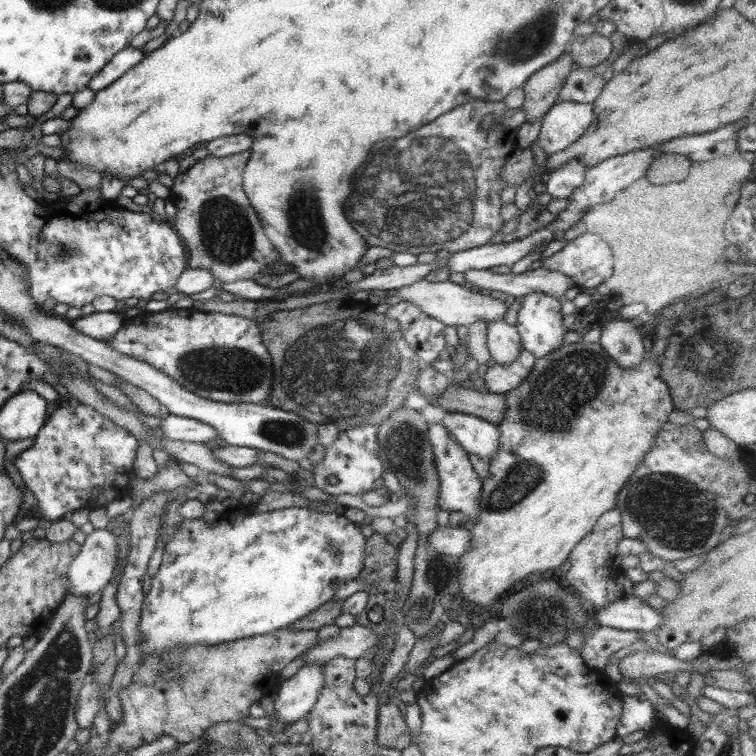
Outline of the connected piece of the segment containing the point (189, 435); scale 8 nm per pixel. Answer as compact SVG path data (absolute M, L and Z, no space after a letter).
M175 415L162 416L158 427L163 432L162 436L181 442L205 444L211 439L219 438L219 432L205 422Z

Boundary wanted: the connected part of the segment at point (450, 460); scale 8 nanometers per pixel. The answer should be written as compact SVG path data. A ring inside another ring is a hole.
M429 423L427 427L427 438L433 450L433 462L439 478L439 493L437 493L437 504L440 510L453 510L461 512L467 519L475 521L481 513L481 485L482 481L473 471L467 460L467 453L451 439L451 436L441 424Z

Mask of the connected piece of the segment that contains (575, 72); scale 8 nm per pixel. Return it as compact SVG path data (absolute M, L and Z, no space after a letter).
M575 67L567 75L556 102L592 104L601 93L604 81L590 67Z

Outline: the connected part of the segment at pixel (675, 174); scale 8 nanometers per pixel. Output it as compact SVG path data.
M662 153L647 168L644 178L651 185L667 185L683 181L688 176L692 162L677 153Z

